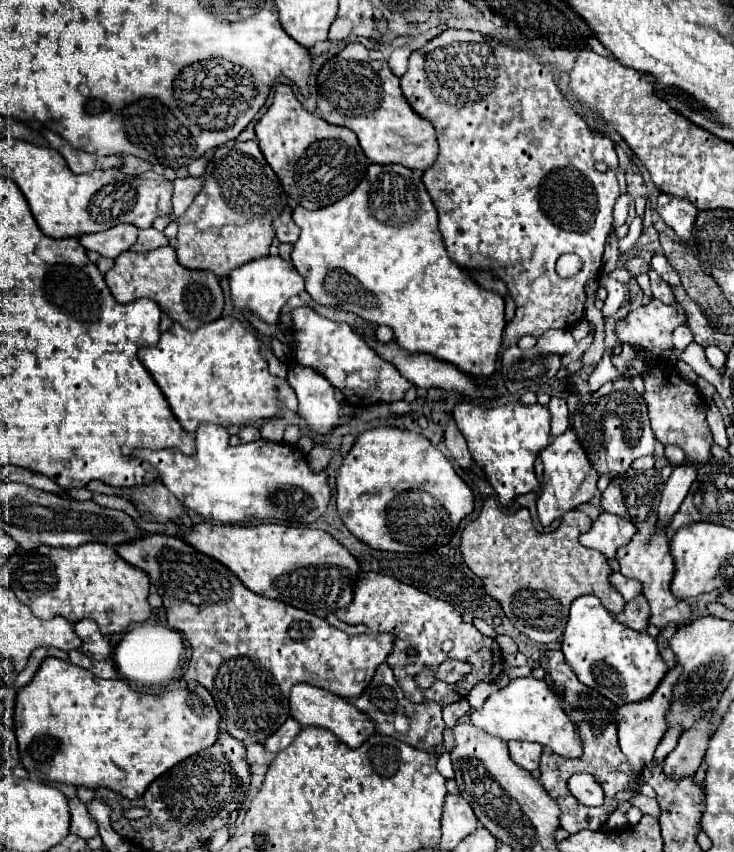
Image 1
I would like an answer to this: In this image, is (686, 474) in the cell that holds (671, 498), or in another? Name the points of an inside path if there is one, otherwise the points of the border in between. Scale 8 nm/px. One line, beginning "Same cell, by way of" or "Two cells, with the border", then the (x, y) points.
Same cell, by way of (674, 483)

